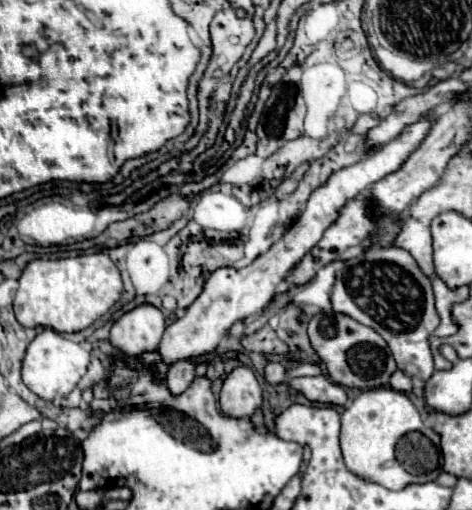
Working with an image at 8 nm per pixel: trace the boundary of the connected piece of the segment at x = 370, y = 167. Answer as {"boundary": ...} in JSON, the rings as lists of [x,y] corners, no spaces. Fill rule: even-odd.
{"boundary":[[[423,117],[421,121],[409,125],[397,139],[389,141],[383,147],[377,147],[373,155],[361,159],[355,165],[343,167],[341,171],[335,171],[325,185],[321,185],[319,189],[315,189],[311,193],[311,197],[305,203],[305,211],[297,217],[297,221],[289,227],[289,231],[265,255],[257,257],[251,265],[247,265],[243,269],[233,269],[233,267],[217,269],[207,279],[201,295],[193,301],[193,305],[189,305],[185,309],[185,313],[165,329],[165,335],[161,339],[163,363],[173,365],[181,359],[193,359],[193,357],[213,353],[217,349],[219,341],[227,335],[227,331],[235,323],[245,321],[249,315],[257,313],[271,301],[275,287],[301,261],[301,257],[317,245],[323,231],[337,219],[339,209],[347,201],[357,197],[361,191],[365,191],[367,185],[397,171],[401,167],[401,163],[409,157],[409,153],[423,141],[423,137],[429,133],[429,129],[431,129],[431,123],[427,121],[427,117]]]}

